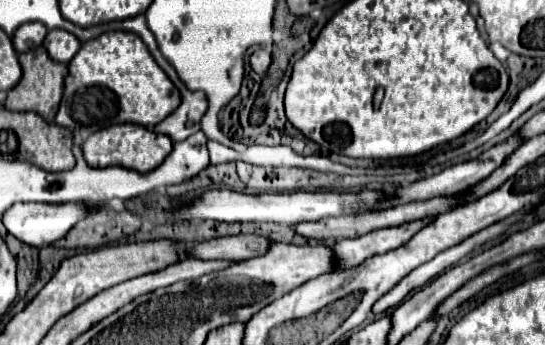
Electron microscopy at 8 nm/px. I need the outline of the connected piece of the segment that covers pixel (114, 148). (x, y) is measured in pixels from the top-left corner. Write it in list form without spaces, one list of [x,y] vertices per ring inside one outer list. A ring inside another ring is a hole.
[[[121,123],[121,125],[111,125],[105,129],[95,131],[85,143],[83,143],[83,153],[85,161],[91,167],[111,167],[111,165],[121,165],[127,169],[135,169],[141,173],[153,171],[159,167],[165,157],[171,153],[173,141],[161,133],[155,133],[147,127],[141,125],[131,125],[131,123]]]

